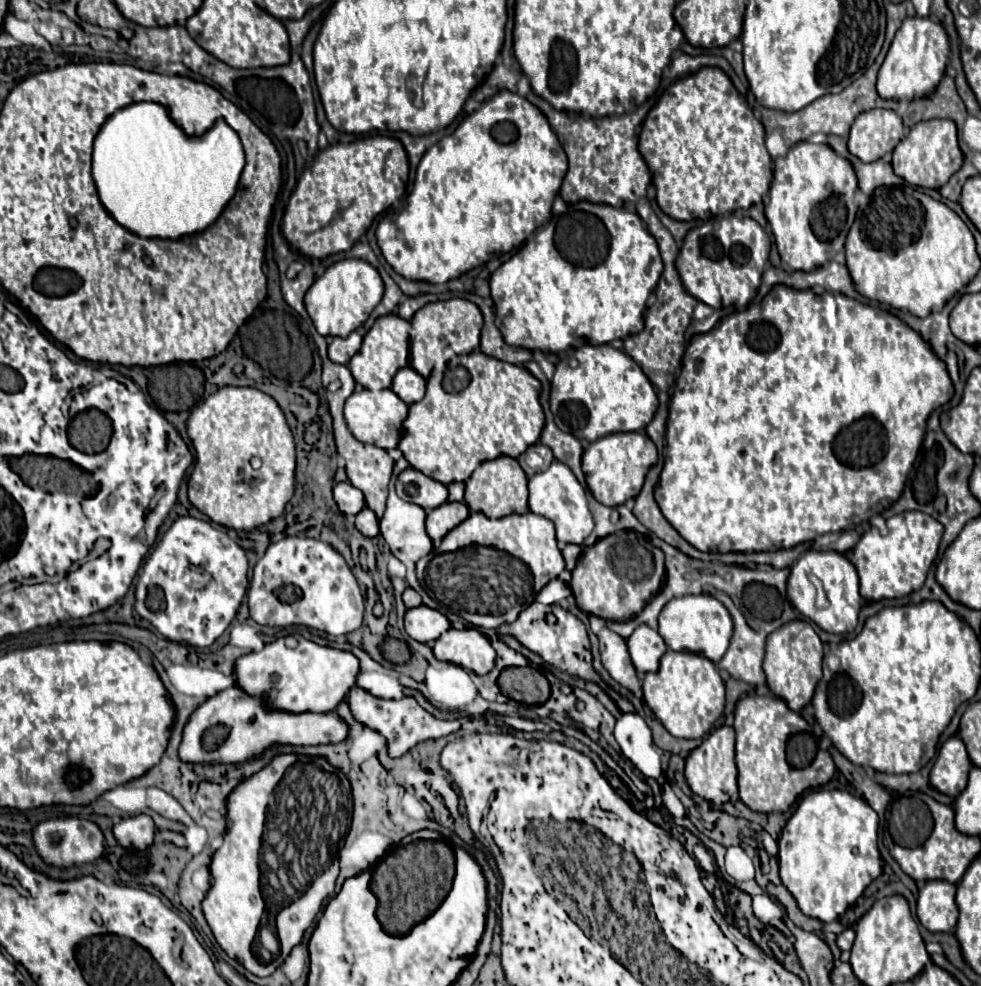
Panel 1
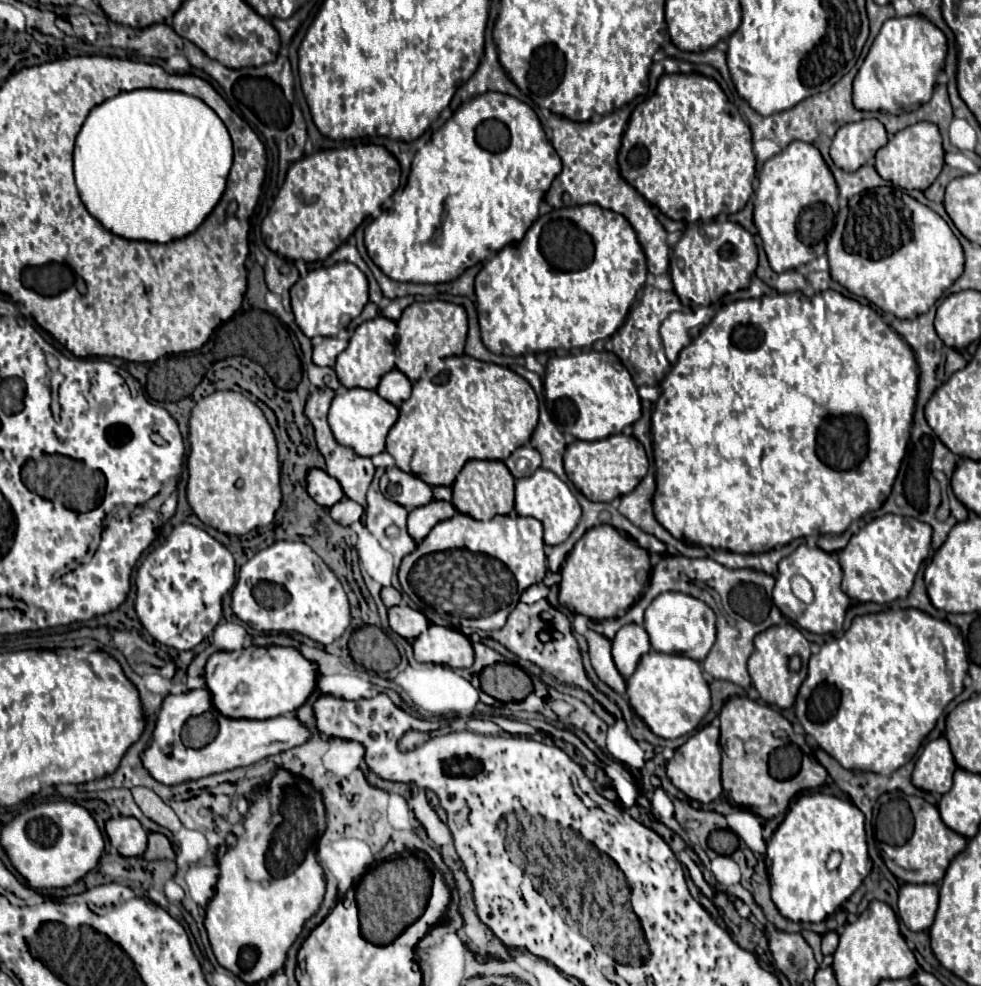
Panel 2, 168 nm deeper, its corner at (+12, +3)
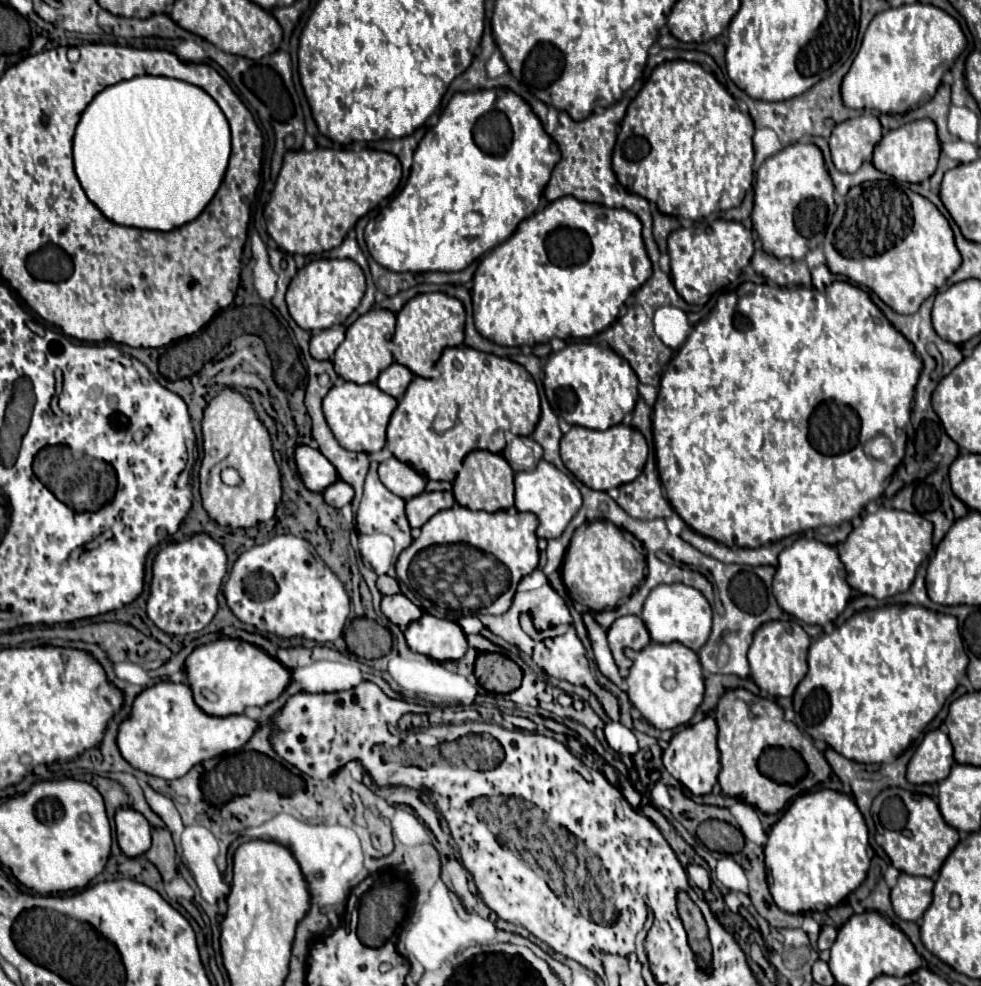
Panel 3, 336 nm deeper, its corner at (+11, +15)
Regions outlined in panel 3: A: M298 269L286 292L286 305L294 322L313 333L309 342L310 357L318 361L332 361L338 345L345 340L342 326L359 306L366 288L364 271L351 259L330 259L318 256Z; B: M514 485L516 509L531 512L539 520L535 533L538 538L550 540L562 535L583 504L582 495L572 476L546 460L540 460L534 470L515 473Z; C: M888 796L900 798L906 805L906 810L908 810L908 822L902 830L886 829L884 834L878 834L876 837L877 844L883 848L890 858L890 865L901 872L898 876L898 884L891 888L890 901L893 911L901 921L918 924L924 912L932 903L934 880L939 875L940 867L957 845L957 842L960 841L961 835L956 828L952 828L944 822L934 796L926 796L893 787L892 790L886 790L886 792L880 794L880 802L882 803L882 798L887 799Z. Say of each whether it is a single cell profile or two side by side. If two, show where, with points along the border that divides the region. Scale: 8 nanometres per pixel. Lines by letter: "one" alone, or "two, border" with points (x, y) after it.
A: two, border (341, 326), (333, 326), (312, 332)
B: one
C: two, border (901, 872), (925, 875), (933, 880)

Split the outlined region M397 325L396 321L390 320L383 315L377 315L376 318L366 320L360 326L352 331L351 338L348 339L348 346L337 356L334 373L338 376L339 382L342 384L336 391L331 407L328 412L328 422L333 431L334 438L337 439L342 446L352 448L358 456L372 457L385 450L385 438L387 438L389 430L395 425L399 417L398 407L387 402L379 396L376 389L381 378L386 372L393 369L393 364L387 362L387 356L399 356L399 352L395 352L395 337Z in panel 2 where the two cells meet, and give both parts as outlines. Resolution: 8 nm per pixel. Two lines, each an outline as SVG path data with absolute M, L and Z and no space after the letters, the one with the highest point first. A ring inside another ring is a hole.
M380 314L376 318L366 320L352 331L352 336L348 339L348 346L337 356L334 367L334 373L343 387L377 389L381 378L386 372L393 369L391 360L387 362L387 356L391 352L392 356L393 354L399 356L399 352L395 352L396 330L396 321Z
M339 387L328 412L334 438L342 446L352 448L358 456L372 457L385 450L385 438L399 417L398 407L379 396L376 389Z

